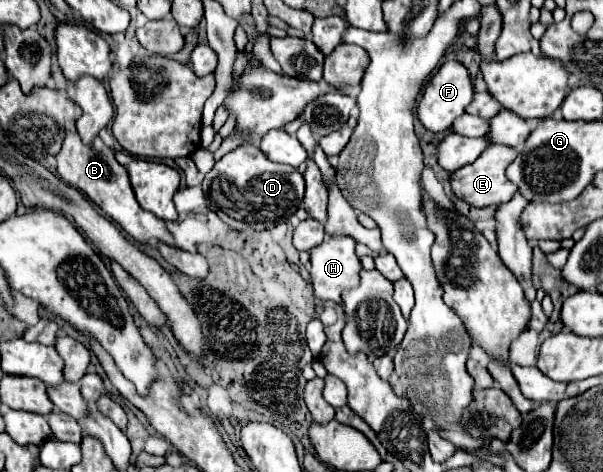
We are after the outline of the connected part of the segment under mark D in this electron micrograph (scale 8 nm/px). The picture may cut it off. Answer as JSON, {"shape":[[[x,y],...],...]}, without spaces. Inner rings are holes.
{"shape":[[[240,145],[226,153],[204,177],[208,209],[244,223],[282,223],[288,221],[304,199],[304,177],[298,169],[268,161],[254,145]]]}

